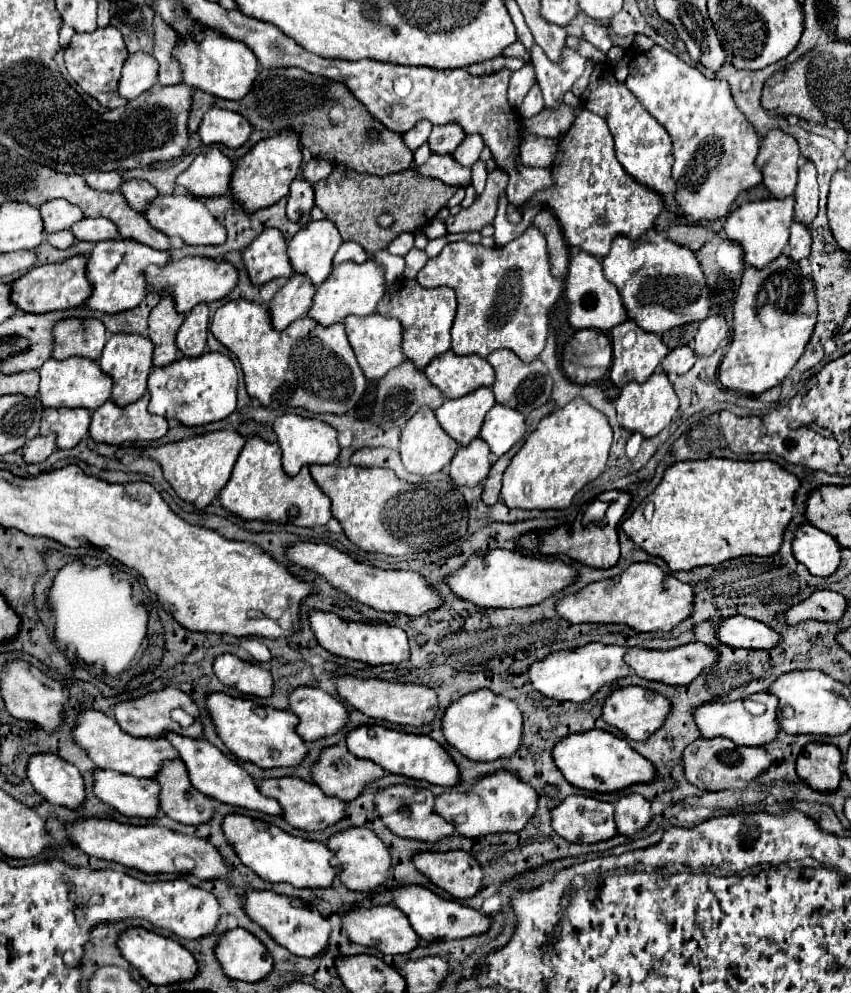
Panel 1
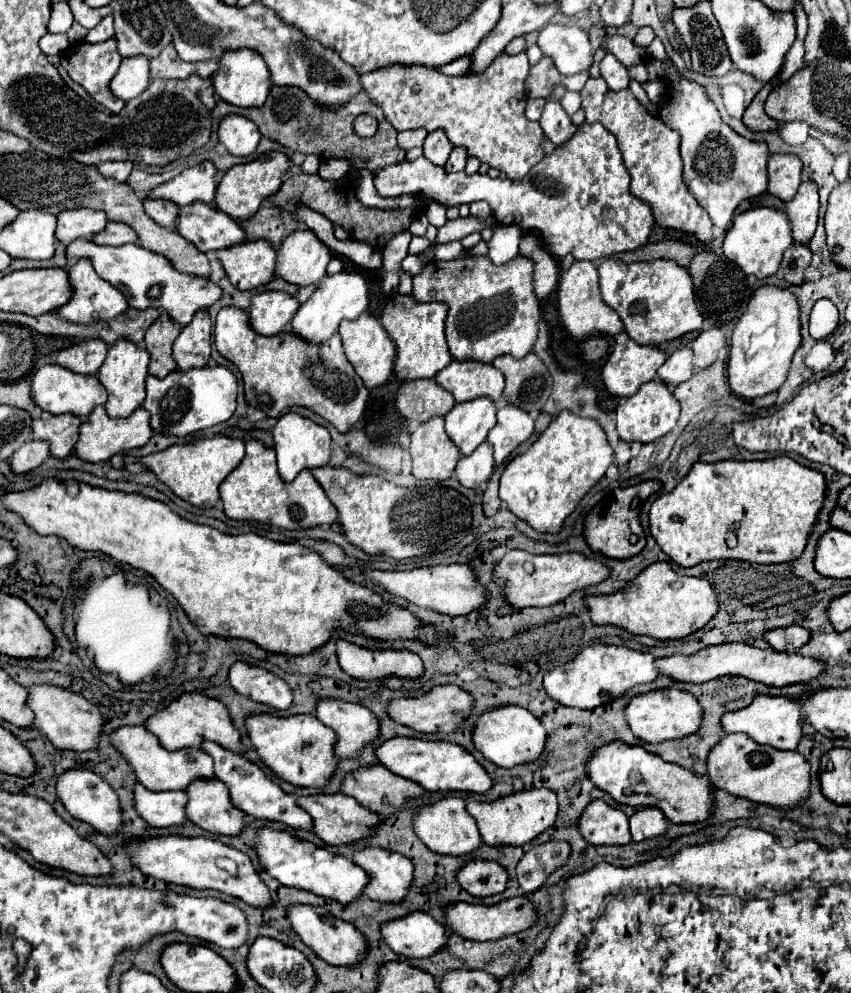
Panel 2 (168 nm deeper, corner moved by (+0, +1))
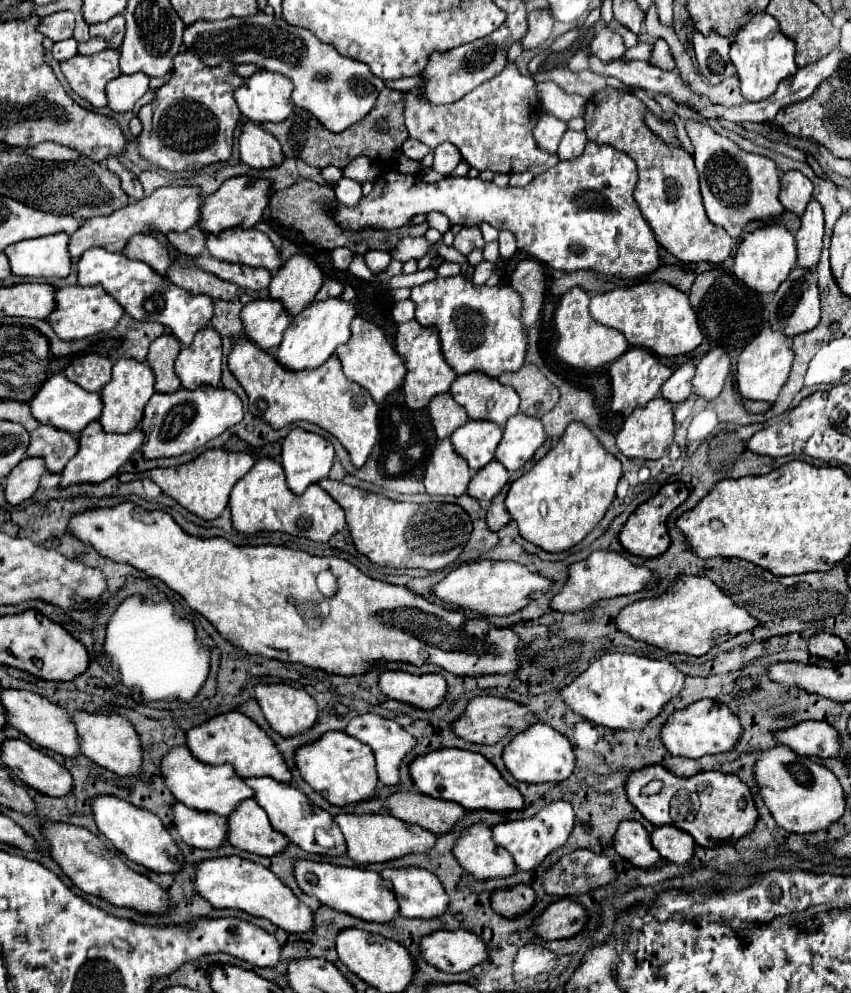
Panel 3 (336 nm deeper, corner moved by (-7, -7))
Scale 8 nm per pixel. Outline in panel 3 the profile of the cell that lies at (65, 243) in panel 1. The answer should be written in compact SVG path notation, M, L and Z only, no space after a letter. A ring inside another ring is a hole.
M91 247L83 253L77 263L77 275L79 285L101 285L133 319L161 323L185 347L193 343L193 337L199 329L207 327L213 315L213 301L207 295L187 295L187 291L175 287L169 279L155 273L147 263L127 259L123 253L111 253L103 247Z

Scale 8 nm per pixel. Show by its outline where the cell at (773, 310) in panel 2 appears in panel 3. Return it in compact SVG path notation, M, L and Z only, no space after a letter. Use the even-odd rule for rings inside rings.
M763 327L763 331L749 341L749 345L741 351L737 361L737 387L739 393L745 399L753 401L769 401L773 403L787 381L787 375L791 371L791 347L789 339L785 335L779 335L779 331L771 331L771 327Z

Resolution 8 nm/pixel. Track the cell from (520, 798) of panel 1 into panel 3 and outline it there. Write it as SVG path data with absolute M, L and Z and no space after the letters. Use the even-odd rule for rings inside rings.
M555 801L555 803L547 805L545 809L541 809L531 819L521 819L521 821L495 825L493 827L493 837L501 847L511 851L511 855L513 855L513 859L515 859L515 863L521 871L533 871L545 861L545 857L549 853L553 853L555 849L565 845L573 827L575 827L575 813L573 813L571 803Z

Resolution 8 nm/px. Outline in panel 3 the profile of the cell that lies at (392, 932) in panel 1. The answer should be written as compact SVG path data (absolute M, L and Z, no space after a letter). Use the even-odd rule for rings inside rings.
M465 929L435 931L419 947L427 963L447 973L463 973L487 961L487 943Z

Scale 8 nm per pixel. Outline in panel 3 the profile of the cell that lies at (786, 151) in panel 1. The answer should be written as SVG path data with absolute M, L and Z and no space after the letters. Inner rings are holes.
M787 171L781 179L781 203L787 211L795 215L803 215L807 203L811 201L813 183L799 171Z

